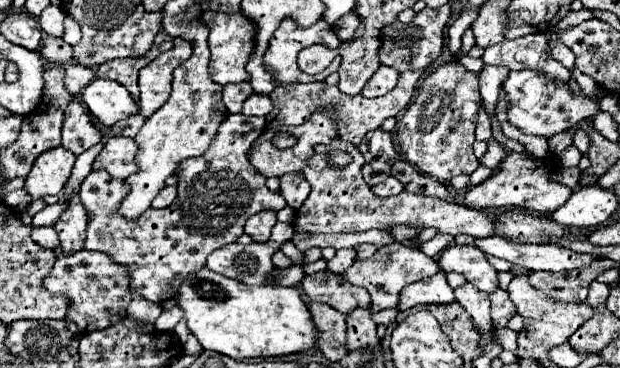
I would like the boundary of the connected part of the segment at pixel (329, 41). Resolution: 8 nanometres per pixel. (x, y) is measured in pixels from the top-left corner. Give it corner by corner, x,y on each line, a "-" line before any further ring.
322,21
314,23
314,27
308,27
308,29
298,29
298,27
294,27
292,23
282,23
282,27
274,33
274,39
270,41
270,51
266,53
266,65
268,65
268,67
274,67
274,71
278,71
278,83
276,83
276,85
280,85
280,83
312,83
312,81
324,81
330,73
338,71
338,67
340,67
340,63
342,63
342,57
340,57
340,55
336,55
334,61
330,63
330,67
324,69
324,71
318,73
318,75
306,75
306,73
298,67
298,51
304,49
306,45
314,44
321,44
330,49
338,49
338,47
340,47
340,41
338,41
338,37
334,35
334,31
332,31
330,27
326,27
326,23
322,23

